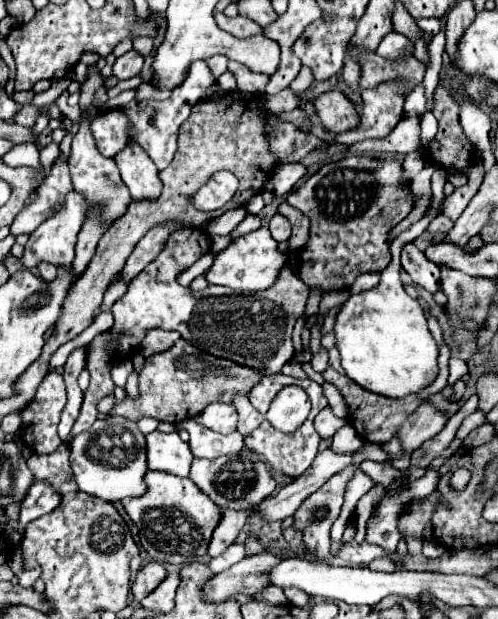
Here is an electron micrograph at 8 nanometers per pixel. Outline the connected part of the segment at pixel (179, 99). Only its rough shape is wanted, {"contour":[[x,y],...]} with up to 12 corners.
{"contour":[[206,61],[166,101],[130,101],[92,121],[102,155],[130,137],[158,169],[176,153],[180,125],[216,83]]}

